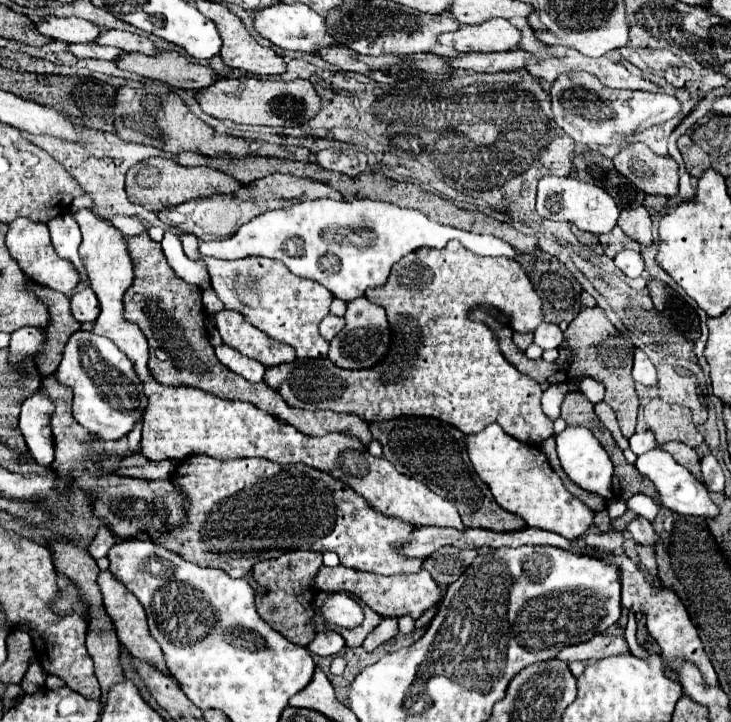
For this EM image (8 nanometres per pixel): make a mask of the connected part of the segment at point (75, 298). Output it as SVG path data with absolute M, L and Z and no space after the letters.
M88 286L86 290L82 290L80 294L72 294L70 298L72 302L72 314L78 322L94 322L100 314L100 304L98 298L94 294L94 290Z

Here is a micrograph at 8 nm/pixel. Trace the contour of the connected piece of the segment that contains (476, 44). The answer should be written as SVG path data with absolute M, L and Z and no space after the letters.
M494 18L478 26L460 26L456 32L440 34L438 42L458 52L506 52L516 50L522 32L504 18Z

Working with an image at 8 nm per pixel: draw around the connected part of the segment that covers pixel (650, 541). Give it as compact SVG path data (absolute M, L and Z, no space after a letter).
M636 518L628 524L628 532L632 534L632 538L640 544L640 546L656 546L654 542L658 542L658 534L654 532L652 524L646 522L644 518Z

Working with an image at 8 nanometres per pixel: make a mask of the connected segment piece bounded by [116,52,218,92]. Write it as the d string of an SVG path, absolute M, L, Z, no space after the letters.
M160 52L156 56L146 54L124 54L122 60L116 60L116 64L122 70L140 74L150 80L166 82L174 88L184 90L204 90L214 80L218 80L218 74L210 66L188 62L186 56L178 52Z

